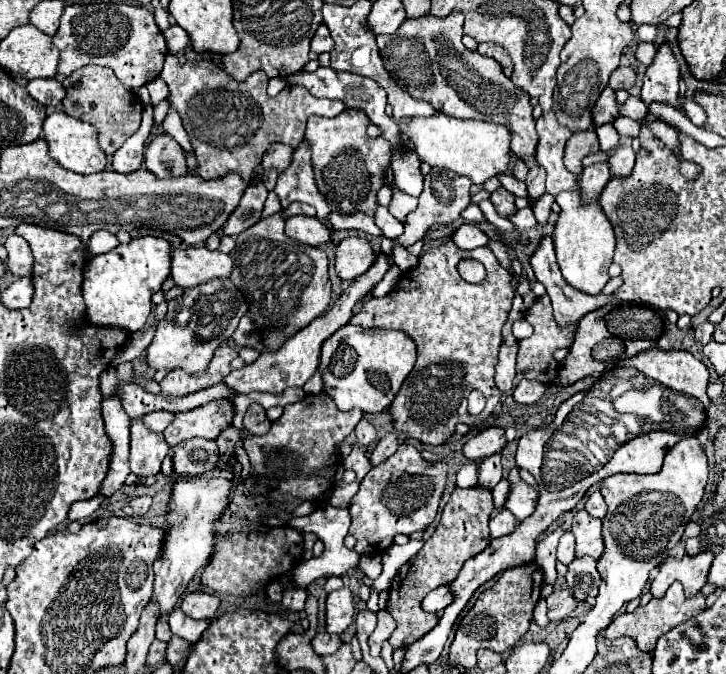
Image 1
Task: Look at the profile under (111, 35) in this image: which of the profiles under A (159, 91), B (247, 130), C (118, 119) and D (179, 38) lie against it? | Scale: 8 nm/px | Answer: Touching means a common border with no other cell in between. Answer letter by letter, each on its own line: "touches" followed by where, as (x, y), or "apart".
A: touches (152, 79)
B: touches (162, 66)
C: touches (110, 69)
D: touches (165, 42)

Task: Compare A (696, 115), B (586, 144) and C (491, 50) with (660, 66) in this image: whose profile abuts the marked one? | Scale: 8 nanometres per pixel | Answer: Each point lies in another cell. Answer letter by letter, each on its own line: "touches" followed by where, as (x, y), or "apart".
A: touches (681, 105)
B: apart
C: apart

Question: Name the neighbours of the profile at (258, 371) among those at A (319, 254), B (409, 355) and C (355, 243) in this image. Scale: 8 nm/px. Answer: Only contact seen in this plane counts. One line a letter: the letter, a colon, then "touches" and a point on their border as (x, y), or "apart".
A: touches (298, 330)
B: touches (325, 342)
C: touches (368, 270)

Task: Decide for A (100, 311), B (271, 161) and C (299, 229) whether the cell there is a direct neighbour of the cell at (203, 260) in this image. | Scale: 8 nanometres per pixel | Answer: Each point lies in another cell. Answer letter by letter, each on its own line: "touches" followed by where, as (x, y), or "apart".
A: touches (170, 262)
B: apart
C: apart

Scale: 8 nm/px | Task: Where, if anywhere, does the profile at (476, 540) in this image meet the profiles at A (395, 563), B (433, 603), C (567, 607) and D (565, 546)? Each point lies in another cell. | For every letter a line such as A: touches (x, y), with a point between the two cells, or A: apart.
A: touches (404, 563)
B: touches (426, 595)
C: apart
D: apart

